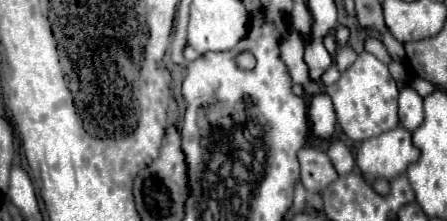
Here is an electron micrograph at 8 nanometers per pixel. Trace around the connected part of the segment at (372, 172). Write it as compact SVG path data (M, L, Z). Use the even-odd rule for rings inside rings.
M401 125L381 133L377 137L365 139L357 151L357 167L363 177L373 181L377 177L391 181L393 177L405 173L407 165L419 159L419 149L411 145L411 131Z

